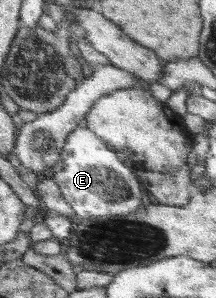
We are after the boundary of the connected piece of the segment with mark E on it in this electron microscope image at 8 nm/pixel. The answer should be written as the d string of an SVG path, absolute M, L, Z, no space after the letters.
M78 126L67 133L59 159L63 160L64 167L50 178L59 184L61 196L75 212L75 217L71 219L74 224L90 218L131 214L141 207L143 187L139 179L117 157L117 150L91 129Z

